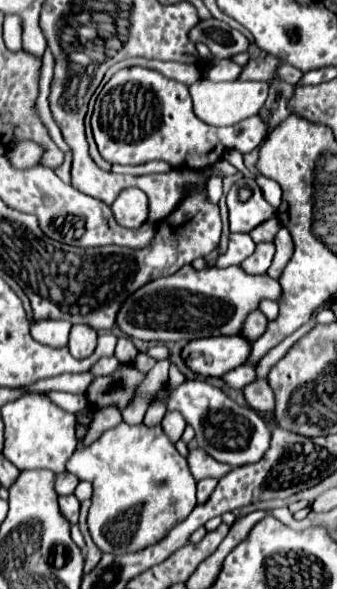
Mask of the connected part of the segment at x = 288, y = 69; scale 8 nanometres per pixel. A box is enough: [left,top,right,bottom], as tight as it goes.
[275,63,303,85]

